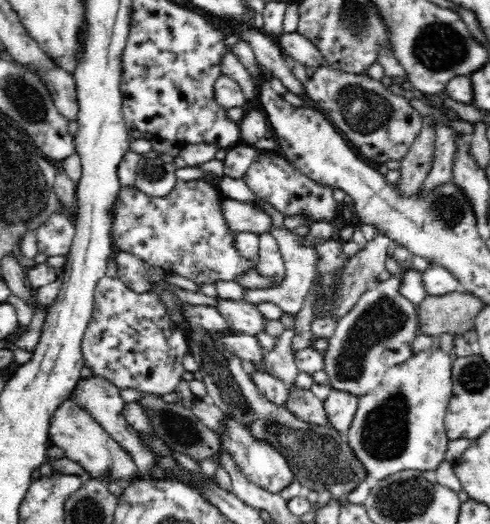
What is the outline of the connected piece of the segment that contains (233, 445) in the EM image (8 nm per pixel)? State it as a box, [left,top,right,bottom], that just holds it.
[221,418,294,494]

